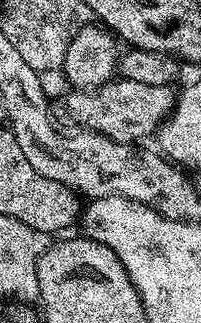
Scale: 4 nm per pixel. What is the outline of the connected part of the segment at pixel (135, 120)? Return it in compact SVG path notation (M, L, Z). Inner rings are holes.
M124 79L108 81L92 91L73 91L70 94L65 113L75 124L81 125L77 127L91 133L102 133L104 137L124 145L140 142L140 137L147 136L152 129L154 132L172 113L178 99L172 84L148 85Z

